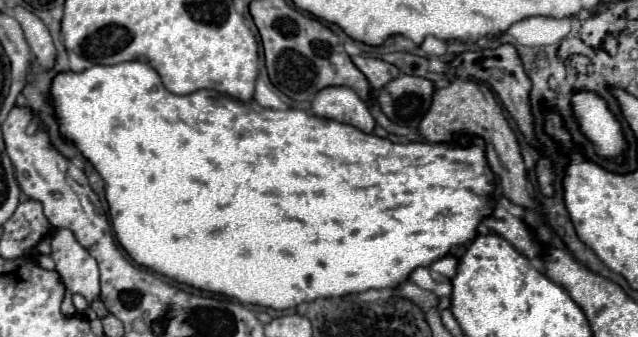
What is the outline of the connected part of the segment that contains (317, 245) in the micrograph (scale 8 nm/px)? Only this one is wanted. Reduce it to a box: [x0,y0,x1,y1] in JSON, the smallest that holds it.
[48,60,494,310]

